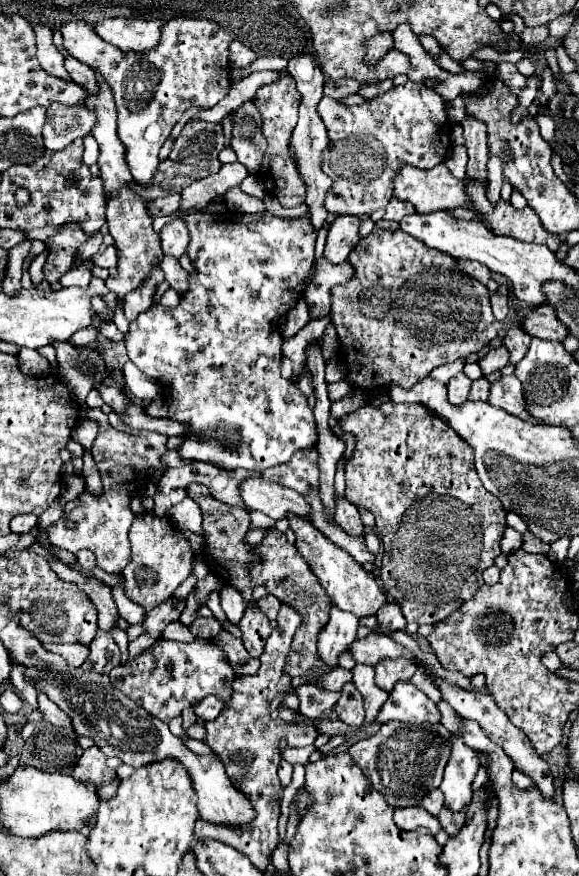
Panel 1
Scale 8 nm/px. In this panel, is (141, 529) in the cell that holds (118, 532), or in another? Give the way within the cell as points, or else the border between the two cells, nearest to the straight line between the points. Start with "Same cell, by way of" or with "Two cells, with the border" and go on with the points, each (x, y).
Two cells, with the border (122, 574), (125, 567), (129, 565), (130, 556), (132, 555), (129, 531), (136, 516)

